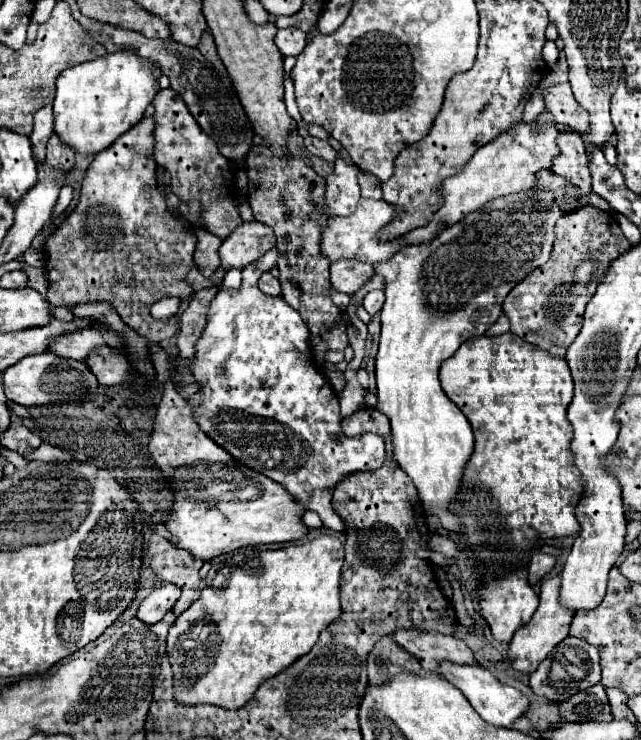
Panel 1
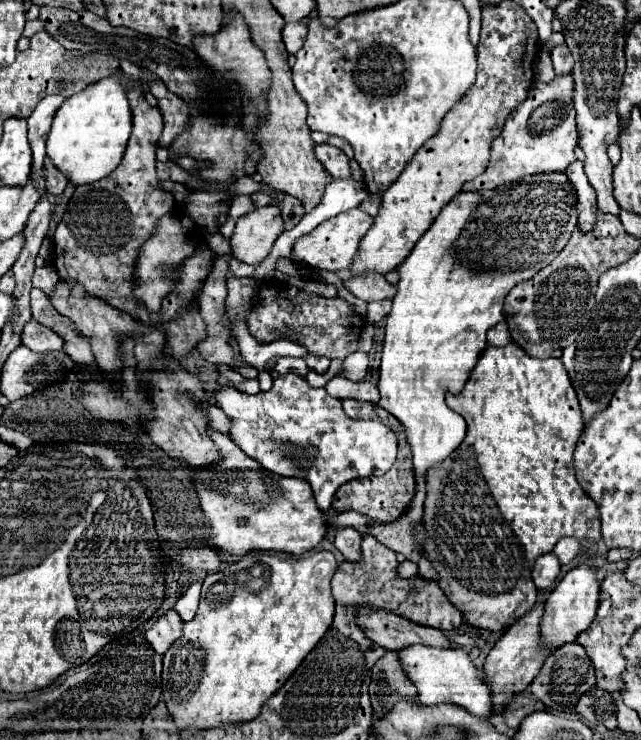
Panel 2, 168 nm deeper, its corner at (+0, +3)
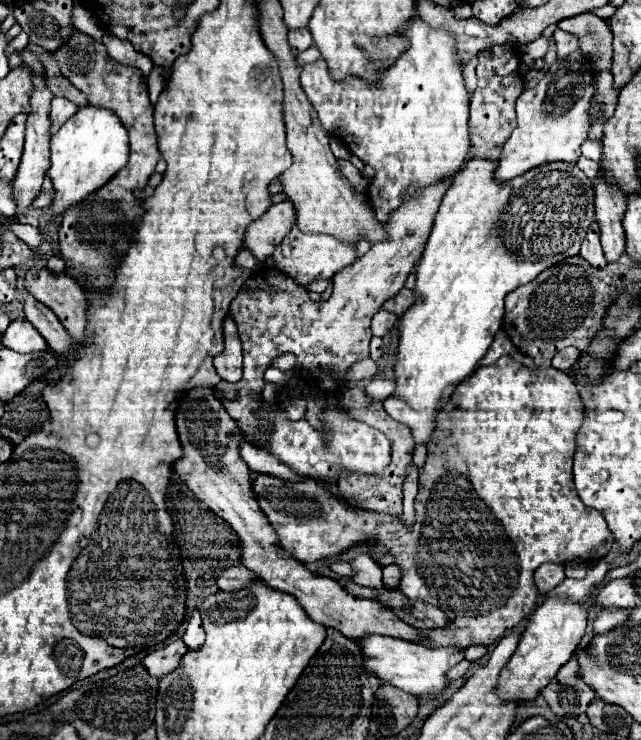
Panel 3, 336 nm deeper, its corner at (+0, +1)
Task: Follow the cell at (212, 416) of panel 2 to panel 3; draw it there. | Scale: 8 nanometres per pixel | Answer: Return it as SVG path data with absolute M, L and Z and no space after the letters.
M242 442L240 454L248 462L252 472L260 472L260 474L268 474L268 476L276 476L276 478L284 478L284 480L304 480L306 478L306 476L292 472L288 466L280 464L278 460L274 460L274 456L268 454L266 450L262 450L262 448L252 450L250 442L248 444Z

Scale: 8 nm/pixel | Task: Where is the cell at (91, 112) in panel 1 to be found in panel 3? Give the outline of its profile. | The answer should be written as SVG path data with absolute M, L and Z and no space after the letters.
M80 108L62 128L52 136L50 168L46 176L54 184L52 216L64 214L72 204L78 204L96 188L102 188L128 162L128 132L106 108Z

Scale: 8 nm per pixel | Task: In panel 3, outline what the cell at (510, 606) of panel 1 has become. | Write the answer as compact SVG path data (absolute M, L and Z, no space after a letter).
M502 356L496 364L478 368L472 376L468 376L464 382L458 384L454 396L450 398L450 402L444 406L444 410L438 414L436 420L436 432L434 438L428 444L428 458L420 470L420 488L418 488L418 496L414 500L414 510L416 510L416 520L412 528L404 526L404 520L398 516L390 516L390 514L380 514L380 512L368 512L368 510L360 510L360 508L350 508L346 504L342 504L342 500L338 496L334 496L332 490L324 488L322 484L318 484L312 478L306 478L304 482L286 482L274 476L266 476L266 474L258 474L254 480L254 492L258 496L260 508L264 510L264 514L268 516L270 524L274 526L278 538L280 538L280 546L290 552L292 556L296 556L300 562L308 564L308 562L316 562L322 558L330 558L330 556L338 556L358 544L366 544L366 542L376 542L380 546L384 546L392 556L394 556L394 564L400 568L402 572L402 580L400 580L400 590L402 594L416 602L428 602L432 606L444 608L446 616L448 616L448 626L444 628L436 628L428 632L428 640L432 642L432 646L442 648L442 646L456 646L456 648L468 648L474 644L484 644L484 646L492 646L496 644L496 640L500 640L506 630L512 630L514 626L518 626L518 622L522 622L524 618L528 618L534 612L536 600L538 600L538 590L534 584L534 572L540 564L546 562L554 562L554 564L568 564L568 562L586 562L586 564L596 564L600 558L604 558L612 544L614 544L614 536L610 532L610 528L606 526L604 516L582 504L574 484L572 484L572 456L576 452L576 432L582 424L582 416L584 416L584 408L582 408L582 400L576 394L576 384L574 380L556 368L546 368L546 370L530 370L522 364L518 364L514 358L510 356Z

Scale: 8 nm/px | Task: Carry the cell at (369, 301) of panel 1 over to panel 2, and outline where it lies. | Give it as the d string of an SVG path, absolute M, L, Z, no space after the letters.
M378 300L378 302L368 302L368 320L370 322L380 322L392 308L390 300Z

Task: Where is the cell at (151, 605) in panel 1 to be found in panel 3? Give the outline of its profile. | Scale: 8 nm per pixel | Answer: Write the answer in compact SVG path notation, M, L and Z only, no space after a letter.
M174 640L168 646L162 646L158 650L154 650L152 654L148 654L142 660L142 666L156 678L162 680L166 674L174 672L180 666L180 660L184 656L186 644L182 640Z

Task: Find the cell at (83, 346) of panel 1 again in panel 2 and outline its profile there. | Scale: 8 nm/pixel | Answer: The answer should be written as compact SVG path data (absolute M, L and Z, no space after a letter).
M30 320L22 330L22 344L28 346L32 352L50 352L50 350L62 350L64 340L58 336L52 328L42 326L36 320Z

